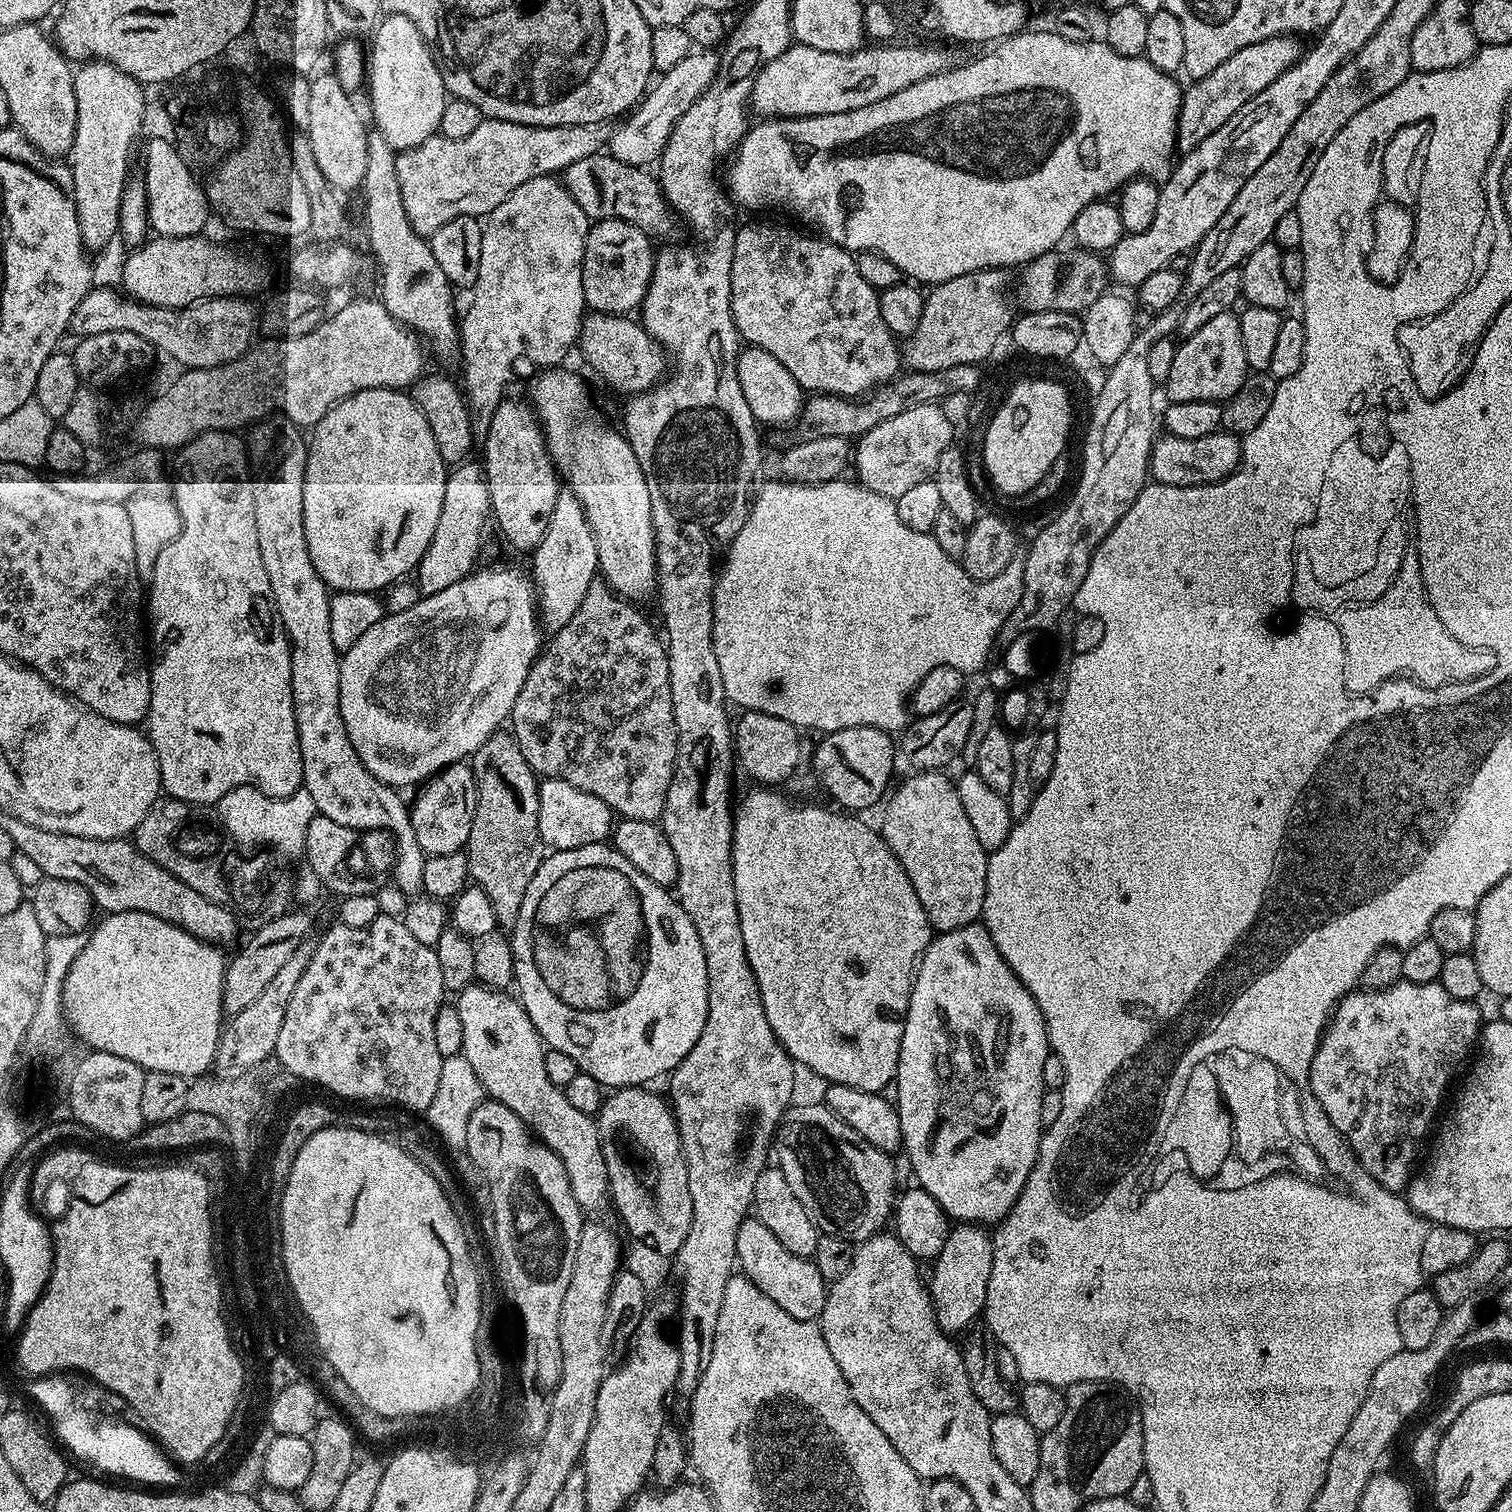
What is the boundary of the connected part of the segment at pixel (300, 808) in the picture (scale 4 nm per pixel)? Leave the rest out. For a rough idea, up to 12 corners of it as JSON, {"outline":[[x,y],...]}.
{"outline":[[251,786],[218,801],[223,831],[237,845],[285,857],[304,851],[317,815],[302,786],[267,796]]}

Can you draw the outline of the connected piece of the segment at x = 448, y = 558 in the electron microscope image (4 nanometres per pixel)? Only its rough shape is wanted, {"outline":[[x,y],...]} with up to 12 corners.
{"outline":[[483,467],[448,475],[421,595],[471,575],[492,515]]}

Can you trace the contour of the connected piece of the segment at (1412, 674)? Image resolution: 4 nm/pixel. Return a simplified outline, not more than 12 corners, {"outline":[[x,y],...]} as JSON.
{"outline":[[1405,547],[1377,600],[1339,613],[1344,691],[1476,680],[1496,655],[1438,622]]}

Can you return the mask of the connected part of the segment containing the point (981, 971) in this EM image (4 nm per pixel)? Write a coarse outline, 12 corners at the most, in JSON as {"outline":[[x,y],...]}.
{"outline":[[983,923],[917,963],[894,1081],[915,1183],[1006,1218],[1042,1010]]}

